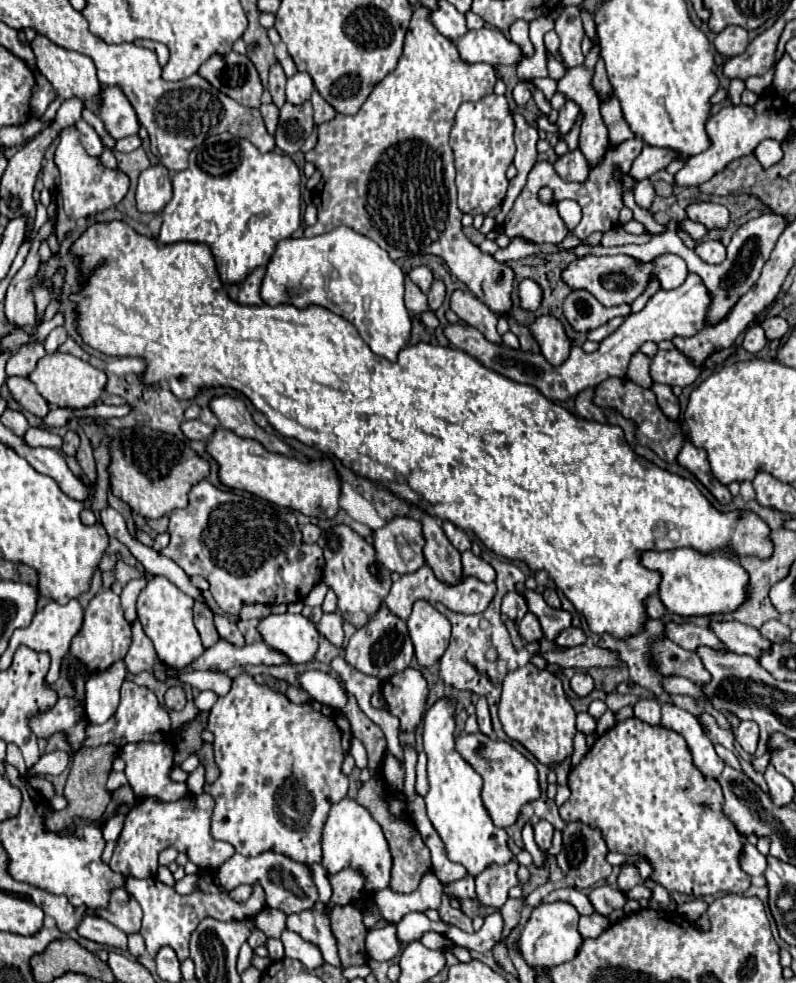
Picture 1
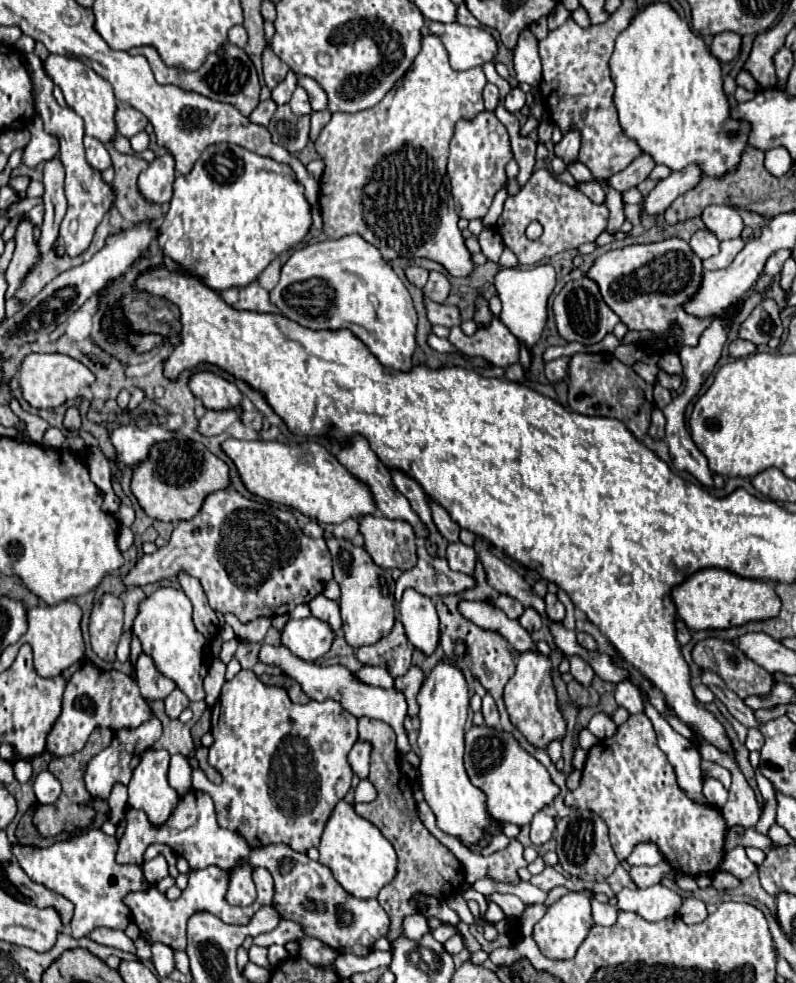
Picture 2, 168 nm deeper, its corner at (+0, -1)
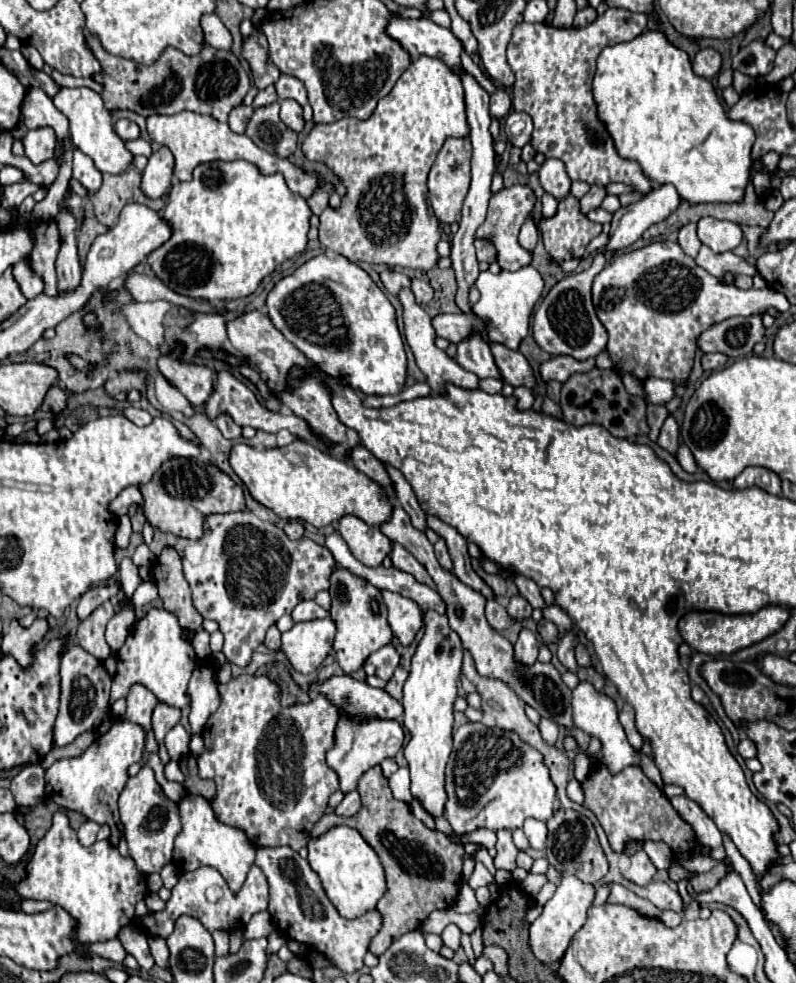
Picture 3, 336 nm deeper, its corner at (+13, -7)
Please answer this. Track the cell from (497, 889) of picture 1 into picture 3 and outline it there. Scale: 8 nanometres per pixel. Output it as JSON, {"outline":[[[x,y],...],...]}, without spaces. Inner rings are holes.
{"outline":[[[501,829],[497,833],[497,857],[495,857],[495,867],[497,869],[507,869],[513,871],[515,869],[515,857],[519,853],[519,849],[513,845],[513,831],[511,829]]]}

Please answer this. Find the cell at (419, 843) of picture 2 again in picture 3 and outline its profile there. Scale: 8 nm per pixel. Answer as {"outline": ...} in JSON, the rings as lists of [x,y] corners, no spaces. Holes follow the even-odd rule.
{"outline":[[[371,767],[359,779],[361,809],[353,817],[339,817],[335,813],[323,815],[309,833],[309,839],[317,839],[327,833],[331,827],[347,825],[361,833],[361,837],[373,847],[379,855],[385,873],[387,873],[387,891],[377,903],[377,911],[385,917],[379,935],[371,941],[371,953],[383,955],[389,945],[401,935],[415,931],[435,909],[449,909],[455,903],[461,885],[461,867],[463,867],[463,847],[447,839],[445,833],[429,829],[419,821],[407,803],[395,801],[387,779],[381,775],[381,767]]]}

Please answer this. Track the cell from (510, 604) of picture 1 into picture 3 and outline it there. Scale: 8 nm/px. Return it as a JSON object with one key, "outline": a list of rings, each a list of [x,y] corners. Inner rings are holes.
{"outline":[[[489,599],[489,601],[487,601],[485,615],[487,615],[487,621],[491,623],[491,627],[495,627],[497,631],[503,631],[503,629],[509,627],[509,615],[507,615],[507,609],[501,607],[495,599]]]}

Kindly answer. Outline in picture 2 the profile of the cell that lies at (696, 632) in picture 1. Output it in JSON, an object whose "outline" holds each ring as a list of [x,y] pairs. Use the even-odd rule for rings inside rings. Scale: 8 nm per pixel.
{"outline":[[[706,637],[706,639],[698,641],[692,649],[692,659],[694,659],[696,665],[718,673],[724,679],[724,683],[742,699],[748,697],[748,695],[766,695],[774,687],[772,675],[766,669],[756,665],[752,659],[748,659],[736,645],[732,645],[728,641],[722,641],[718,637]]]}

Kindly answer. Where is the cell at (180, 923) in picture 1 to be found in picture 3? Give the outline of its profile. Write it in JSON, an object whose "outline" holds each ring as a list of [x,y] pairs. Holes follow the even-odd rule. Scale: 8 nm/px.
{"outline":[[[253,865],[249,869],[243,887],[237,893],[229,889],[227,881],[219,875],[219,871],[215,871],[211,867],[201,867],[201,869],[191,871],[191,873],[179,873],[177,885],[173,887],[171,899],[167,901],[165,909],[159,913],[149,913],[147,917],[143,917],[141,929],[149,935],[167,937],[173,931],[175,921],[183,913],[187,913],[187,915],[197,915],[205,923],[207,931],[223,929],[223,931],[233,933],[233,931],[243,929],[255,913],[265,911],[265,909],[267,909],[267,879],[257,865]]]}

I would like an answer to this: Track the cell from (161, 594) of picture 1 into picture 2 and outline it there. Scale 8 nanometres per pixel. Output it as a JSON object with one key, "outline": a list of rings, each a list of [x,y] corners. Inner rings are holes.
{"outline":[[[158,587],[152,595],[140,601],[138,615],[134,619],[134,633],[142,641],[142,651],[154,659],[162,675],[176,681],[178,689],[184,691],[190,701],[204,699],[202,679],[212,663],[212,651],[192,625],[192,603],[182,589]]]}

